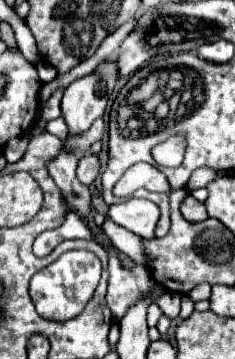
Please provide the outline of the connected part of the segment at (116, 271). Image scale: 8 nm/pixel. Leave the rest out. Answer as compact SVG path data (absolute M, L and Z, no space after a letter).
M99 243L99 245L108 252L109 257L107 305L113 313L113 319L119 321L127 313L131 303L135 303L135 299L139 299L139 295L143 295L143 291L151 291L151 287L153 287L151 273L141 263L135 263L135 271L127 271L127 267L123 267L114 247L108 247L103 243Z

